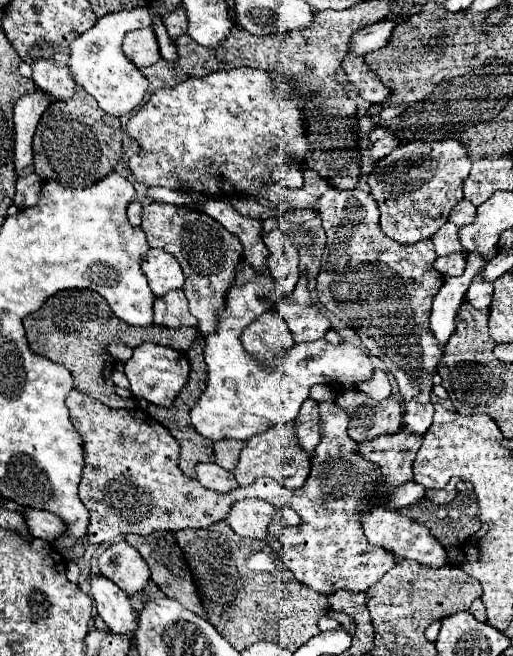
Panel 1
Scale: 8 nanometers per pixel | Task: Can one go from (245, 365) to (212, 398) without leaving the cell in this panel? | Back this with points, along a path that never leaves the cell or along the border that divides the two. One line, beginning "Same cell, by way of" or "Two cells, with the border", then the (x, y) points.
Same cell, by way of (216, 379)

